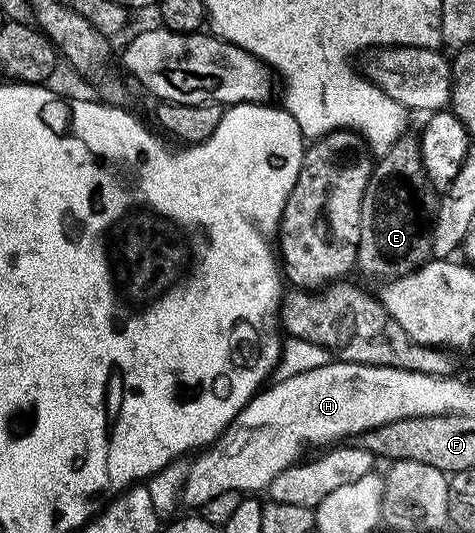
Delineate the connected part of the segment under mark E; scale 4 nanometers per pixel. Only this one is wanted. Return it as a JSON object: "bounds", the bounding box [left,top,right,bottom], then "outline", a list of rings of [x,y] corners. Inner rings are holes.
{"bounds":[358,134,439,281],"outline":[[[418,134],[402,135],[385,154],[378,156],[377,162],[371,168],[369,185],[361,201],[358,270],[363,270],[367,275],[376,275],[379,281],[386,281],[408,275],[410,271],[416,271],[428,262],[433,255],[431,246],[435,218],[439,212],[439,200],[437,189],[429,181],[425,165],[421,161]]]}

